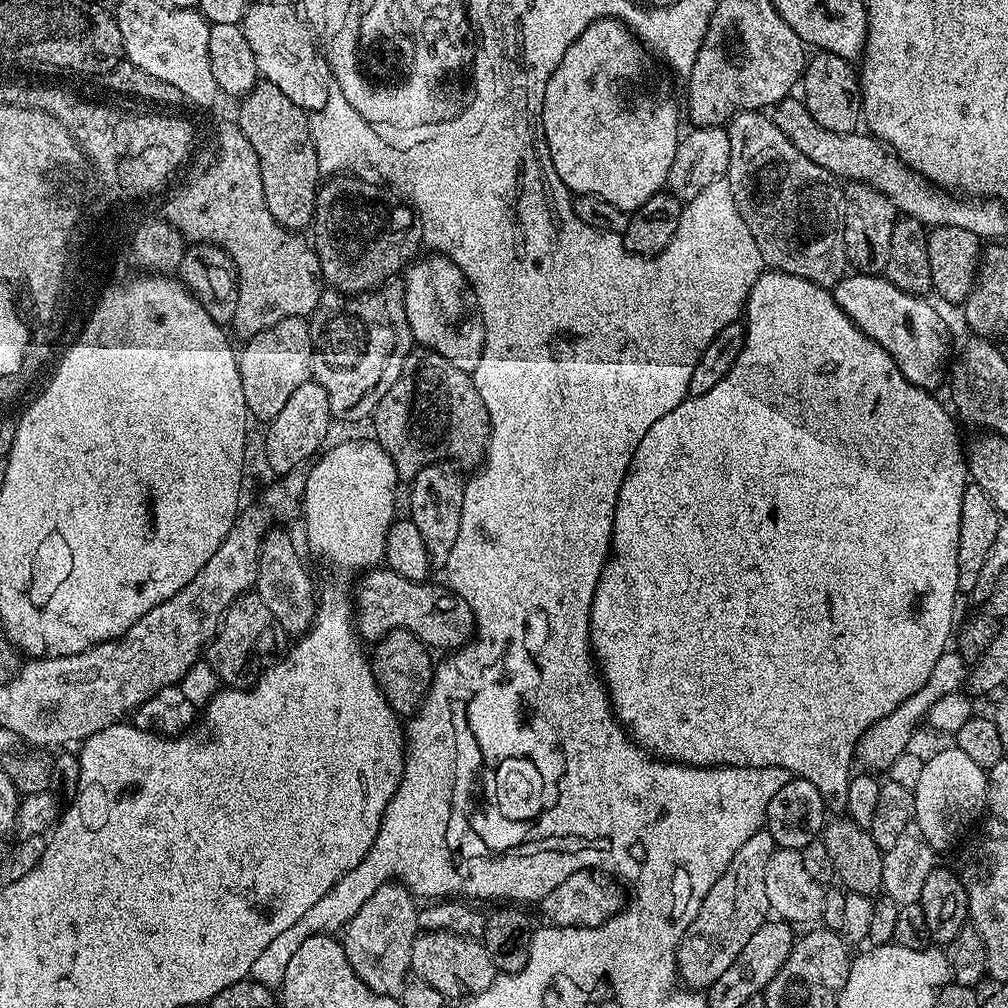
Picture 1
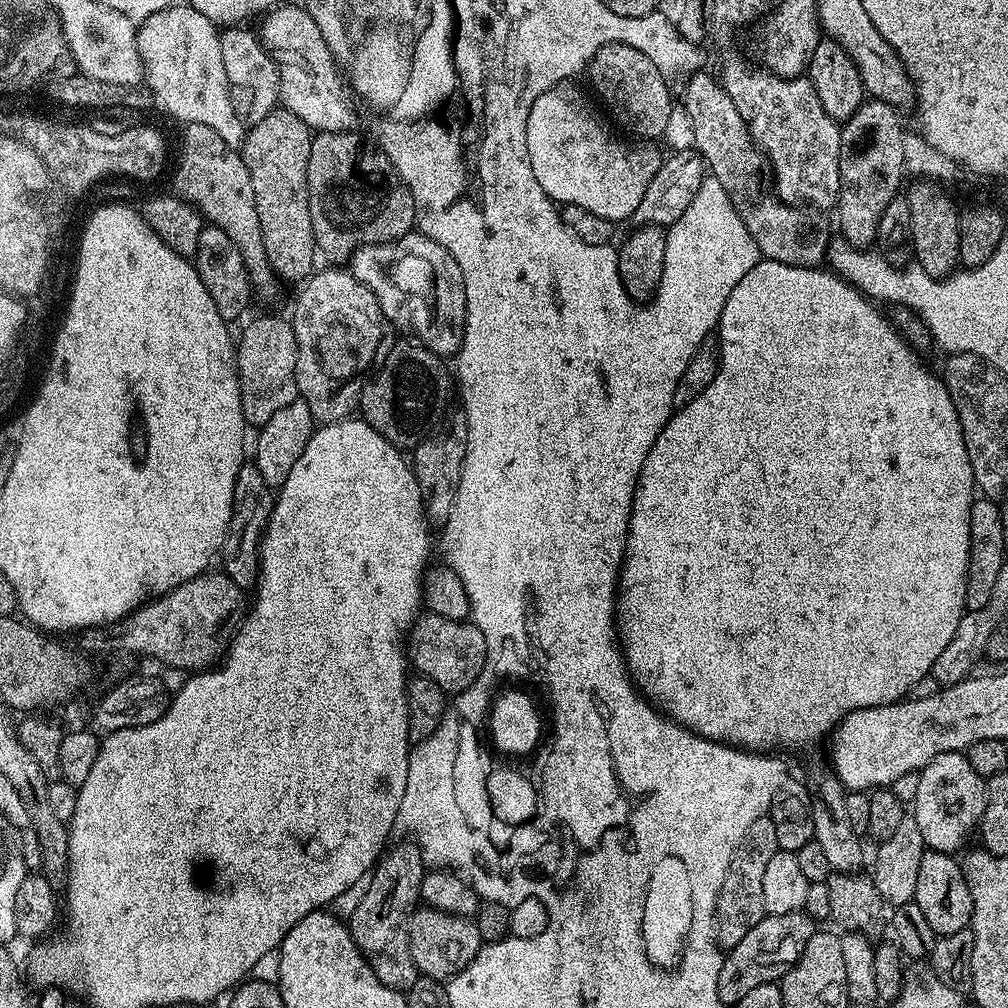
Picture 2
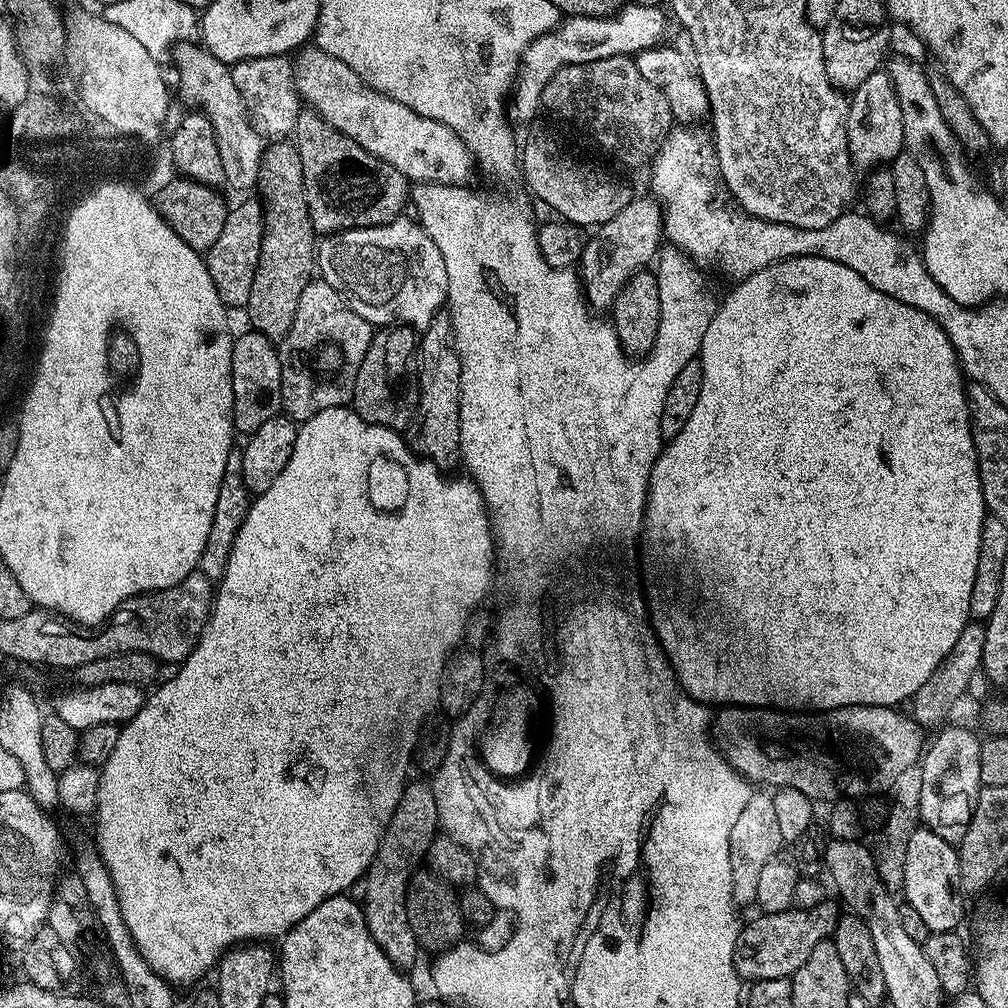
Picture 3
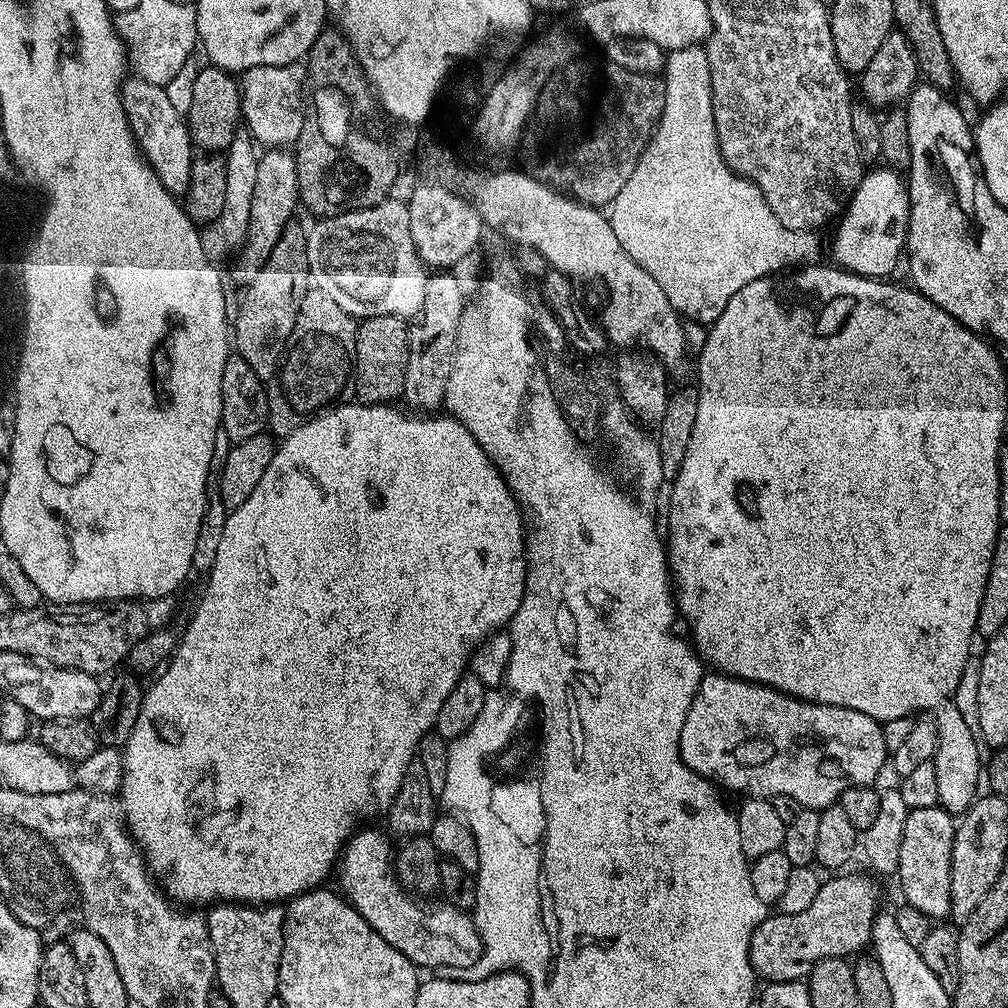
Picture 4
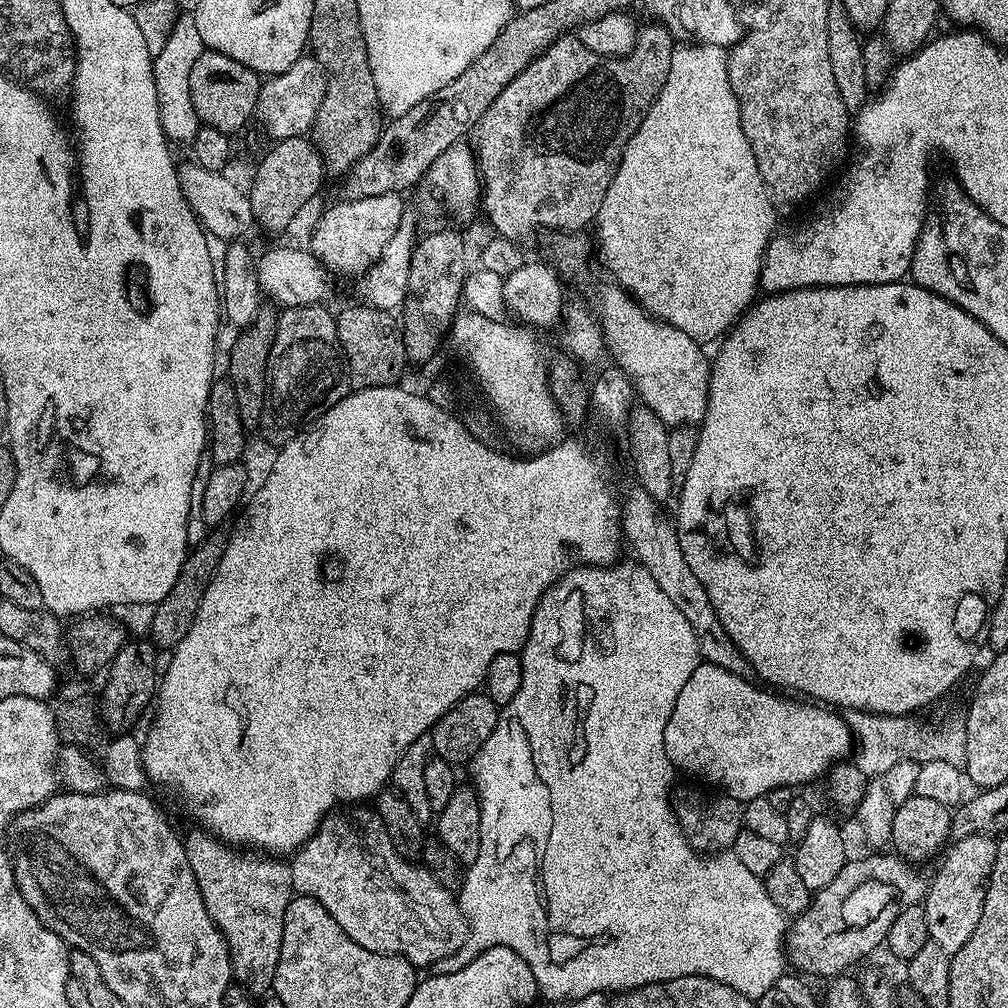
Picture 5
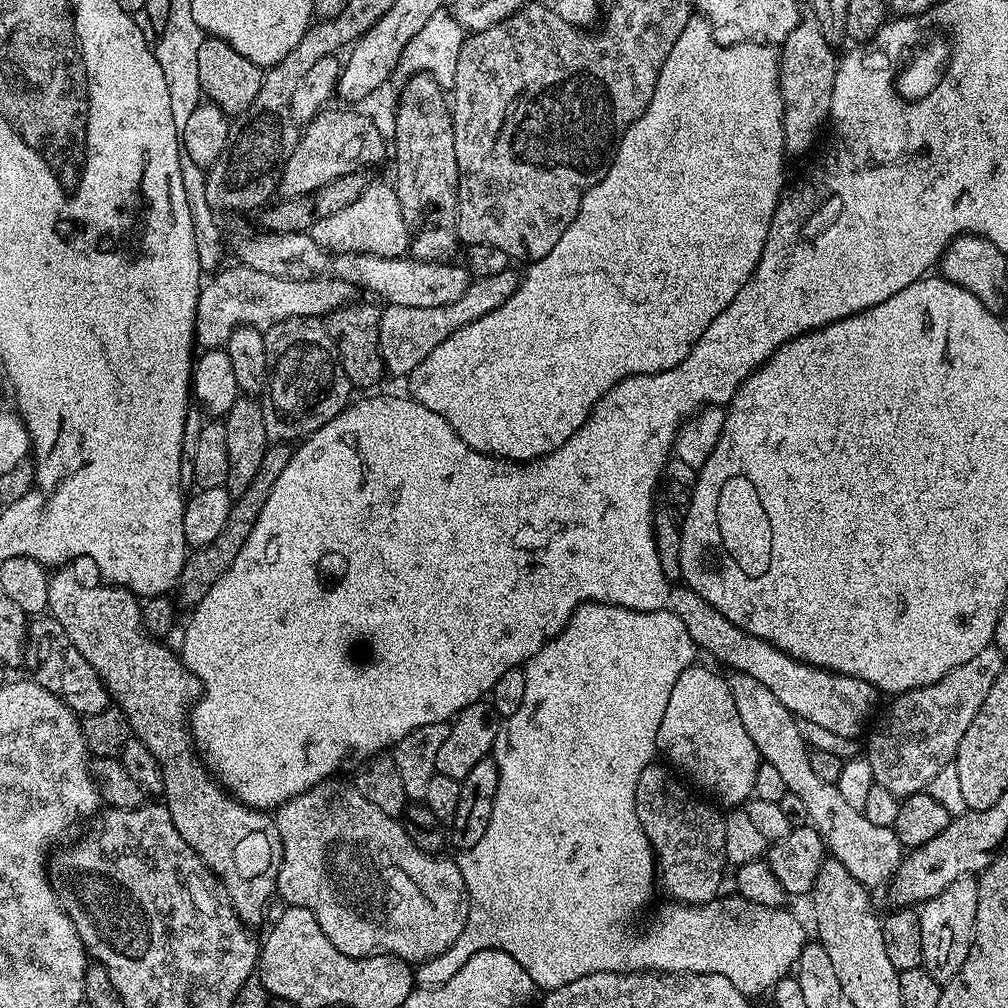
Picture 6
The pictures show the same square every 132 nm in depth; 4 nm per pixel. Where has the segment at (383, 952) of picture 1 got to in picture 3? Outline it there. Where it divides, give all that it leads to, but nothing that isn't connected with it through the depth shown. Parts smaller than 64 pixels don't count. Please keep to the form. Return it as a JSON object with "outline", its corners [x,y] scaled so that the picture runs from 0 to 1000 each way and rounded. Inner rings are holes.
{"outline":[[[406,776],[402,778],[399,792],[395,796],[395,800],[383,819],[379,835],[375,839],[375,847],[365,861],[363,870],[365,882],[361,885],[361,893],[359,892],[363,919],[367,923],[371,935],[375,935],[375,938],[383,946],[383,950],[398,962],[405,962],[405,959],[413,952],[413,944],[415,945],[413,929],[403,911],[405,874],[414,864],[413,856],[416,853],[418,856],[424,850],[436,821],[437,806],[429,787],[428,777]]]}

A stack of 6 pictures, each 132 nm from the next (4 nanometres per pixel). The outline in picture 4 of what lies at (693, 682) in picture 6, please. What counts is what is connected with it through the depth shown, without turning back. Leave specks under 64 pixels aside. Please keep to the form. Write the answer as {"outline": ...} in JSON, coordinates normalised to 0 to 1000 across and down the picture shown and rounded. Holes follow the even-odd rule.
{"outline":[[[706,665],[692,681],[681,716],[677,716],[675,750],[685,764],[705,772],[711,779],[719,778],[726,786],[739,786],[737,789],[742,792],[780,788],[794,797],[795,802],[813,804],[830,797],[840,782],[864,779],[873,761],[876,758],[878,761],[883,743],[877,734],[874,715],[863,712],[863,708],[826,698],[805,698],[770,683],[759,683]]]}

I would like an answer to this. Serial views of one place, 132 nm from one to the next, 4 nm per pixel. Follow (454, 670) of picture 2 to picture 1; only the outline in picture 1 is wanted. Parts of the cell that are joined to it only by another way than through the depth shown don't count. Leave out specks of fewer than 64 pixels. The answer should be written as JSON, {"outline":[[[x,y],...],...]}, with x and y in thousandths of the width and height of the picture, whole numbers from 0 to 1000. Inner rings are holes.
{"outline":[[[374,562],[362,566],[358,571],[361,572],[358,573],[357,580],[353,583],[353,591],[351,587],[351,618],[358,636],[372,637],[393,623],[402,623],[429,645],[434,645],[433,643],[451,645],[469,634],[472,617],[466,601],[460,593],[455,592],[439,578],[429,580],[428,577],[408,576],[407,573],[397,572],[384,562]]]}

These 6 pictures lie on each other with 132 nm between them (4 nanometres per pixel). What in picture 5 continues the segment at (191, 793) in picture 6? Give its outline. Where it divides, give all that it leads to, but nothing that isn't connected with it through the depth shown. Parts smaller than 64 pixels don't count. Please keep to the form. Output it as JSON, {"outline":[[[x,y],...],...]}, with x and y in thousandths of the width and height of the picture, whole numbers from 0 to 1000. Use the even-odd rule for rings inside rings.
{"outline":[[[194,819],[181,832],[188,863],[196,871],[200,895],[216,920],[230,947],[233,975],[258,990],[270,984],[276,950],[280,946],[280,923],[284,899],[291,891],[290,858],[270,847],[253,847],[224,837],[209,825]]]}

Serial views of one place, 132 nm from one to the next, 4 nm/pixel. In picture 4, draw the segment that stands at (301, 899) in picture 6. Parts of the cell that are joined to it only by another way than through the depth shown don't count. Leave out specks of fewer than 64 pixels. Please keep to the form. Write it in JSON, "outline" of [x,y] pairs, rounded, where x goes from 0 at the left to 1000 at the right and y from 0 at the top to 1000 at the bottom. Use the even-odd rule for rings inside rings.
{"outline":[[[364,821],[350,825],[345,830],[341,843],[337,847],[335,854],[337,878],[335,881],[341,892],[355,903],[355,907],[359,907],[359,911],[363,911],[363,915],[367,915],[371,924],[379,927],[379,931],[383,931],[383,935],[387,935],[387,938],[391,938],[396,944],[403,946],[403,950],[407,950],[407,954],[418,961],[432,962],[437,958],[462,960],[472,956],[478,948],[479,937],[467,908],[446,896],[425,897],[429,895],[422,895],[410,886],[403,885],[397,874],[393,872],[390,838],[385,838],[385,833],[379,826]]]}

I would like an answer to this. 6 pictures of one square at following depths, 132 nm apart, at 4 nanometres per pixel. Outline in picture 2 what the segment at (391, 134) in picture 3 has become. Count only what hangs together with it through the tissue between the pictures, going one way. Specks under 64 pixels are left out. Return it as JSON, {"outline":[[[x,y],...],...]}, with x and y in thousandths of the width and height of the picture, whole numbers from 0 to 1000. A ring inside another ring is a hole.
{"outline":[[[281,4],[269,9],[261,17],[262,25],[256,28],[258,45],[278,68],[278,103],[288,113],[296,113],[311,132],[352,128],[353,111],[345,100],[346,88],[337,84],[337,67],[329,56],[329,48],[319,38],[319,30],[308,18],[305,7]]]}

